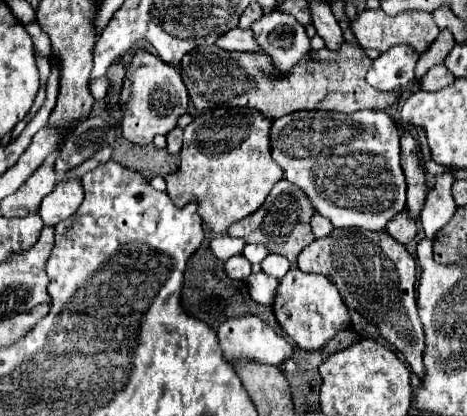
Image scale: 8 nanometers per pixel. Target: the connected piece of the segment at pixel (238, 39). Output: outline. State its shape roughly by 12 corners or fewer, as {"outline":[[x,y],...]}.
{"outline":[[231,29],[217,39],[225,51],[259,51],[251,29]]}

